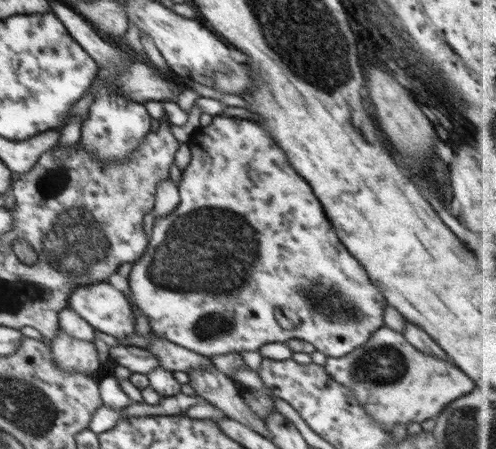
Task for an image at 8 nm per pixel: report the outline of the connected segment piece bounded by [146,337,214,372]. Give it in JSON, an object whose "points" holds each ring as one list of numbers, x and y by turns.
{"points":[[152,340,149,345,150,352,156,355,156,358,160,360,160,364,174,372,174,370,180,370,180,372,190,372,190,370,202,370,202,368,210,368,213,366,211,357,200,355,198,353,187,350,186,348,180,348,178,344,173,344,169,340]]}

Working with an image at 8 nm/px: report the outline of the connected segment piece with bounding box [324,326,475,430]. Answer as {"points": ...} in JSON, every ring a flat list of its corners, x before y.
{"points":[[386,326,374,331,362,347,338,358,327,357,324,368,338,384,354,391,368,415,390,430,398,423,421,424,428,418,435,419,446,405,472,392,475,387,454,364,417,350,402,332]]}

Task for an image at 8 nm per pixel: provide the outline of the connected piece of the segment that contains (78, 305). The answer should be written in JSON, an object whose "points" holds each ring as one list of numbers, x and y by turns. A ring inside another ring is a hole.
{"points":[[108,282,78,286,69,293,68,305,95,330,118,338,134,334,136,316,126,296]]}

